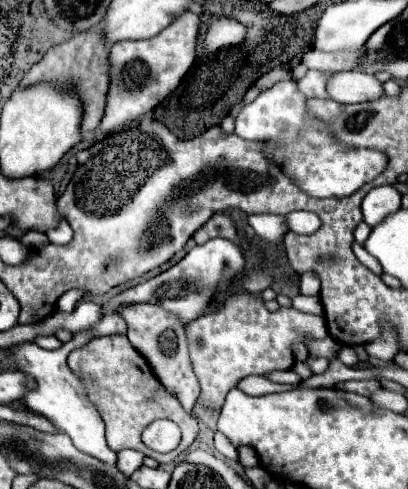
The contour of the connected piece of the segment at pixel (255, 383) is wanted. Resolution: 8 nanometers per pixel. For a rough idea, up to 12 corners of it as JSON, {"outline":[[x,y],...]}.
{"outline":[[248,376],[236,384],[250,396],[294,389],[298,384],[280,385],[264,376]]}

